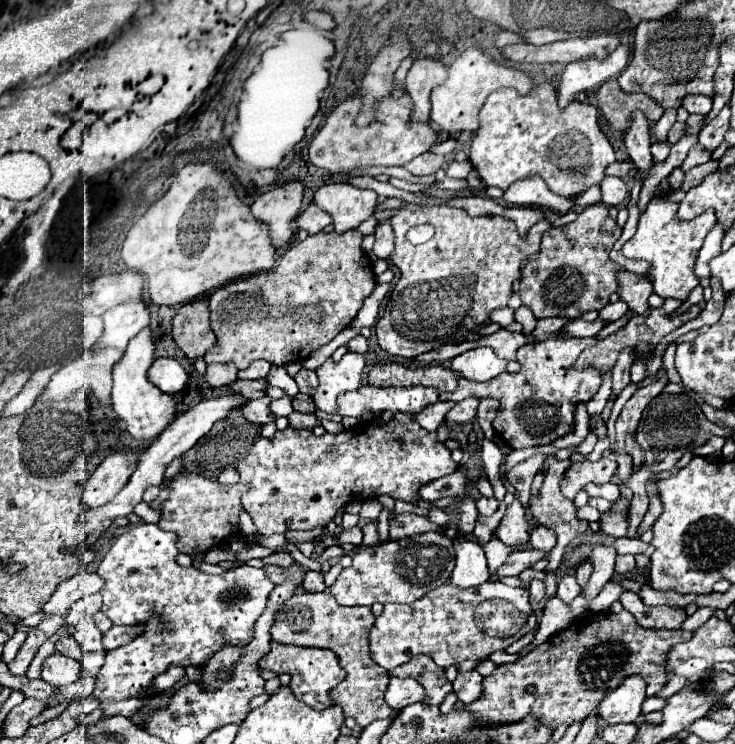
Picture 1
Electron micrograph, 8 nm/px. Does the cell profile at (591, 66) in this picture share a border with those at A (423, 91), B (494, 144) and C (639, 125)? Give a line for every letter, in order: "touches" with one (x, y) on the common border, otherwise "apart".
A: apart
B: touches (557, 102)
C: apart

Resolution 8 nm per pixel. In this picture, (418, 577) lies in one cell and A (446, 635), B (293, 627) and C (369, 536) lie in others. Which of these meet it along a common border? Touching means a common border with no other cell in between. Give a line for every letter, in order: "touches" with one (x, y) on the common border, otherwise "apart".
A: touches (415, 600)
B: touches (344, 605)
C: touches (370, 545)

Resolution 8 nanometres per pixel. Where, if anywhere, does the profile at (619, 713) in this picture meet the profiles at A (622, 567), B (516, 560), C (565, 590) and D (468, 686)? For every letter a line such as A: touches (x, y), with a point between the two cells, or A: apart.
A: apart
B: apart
C: apart
D: apart

